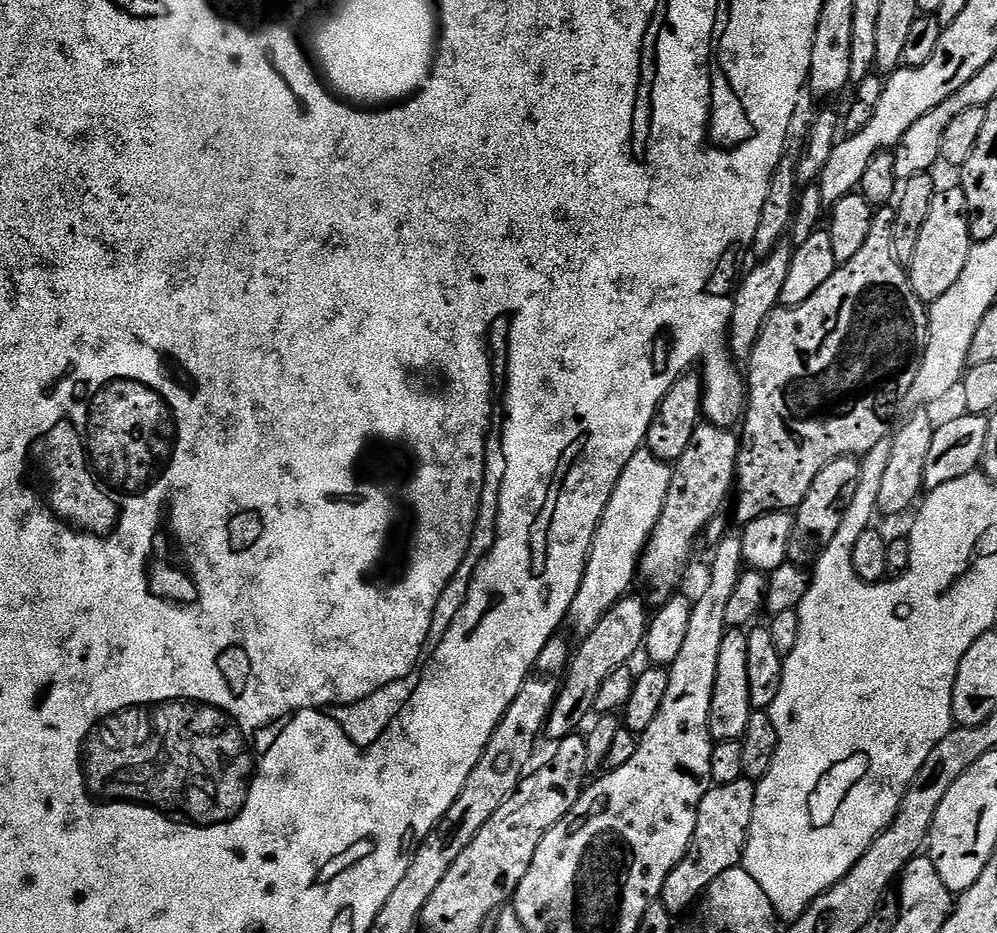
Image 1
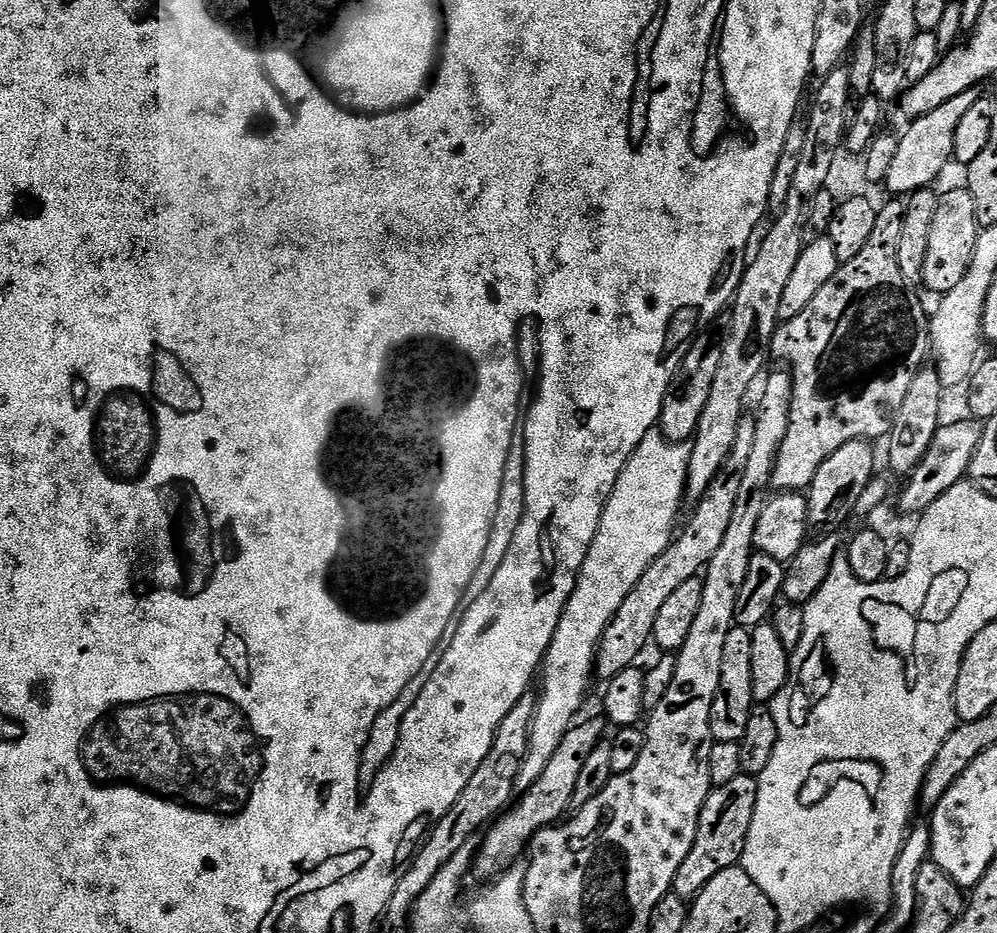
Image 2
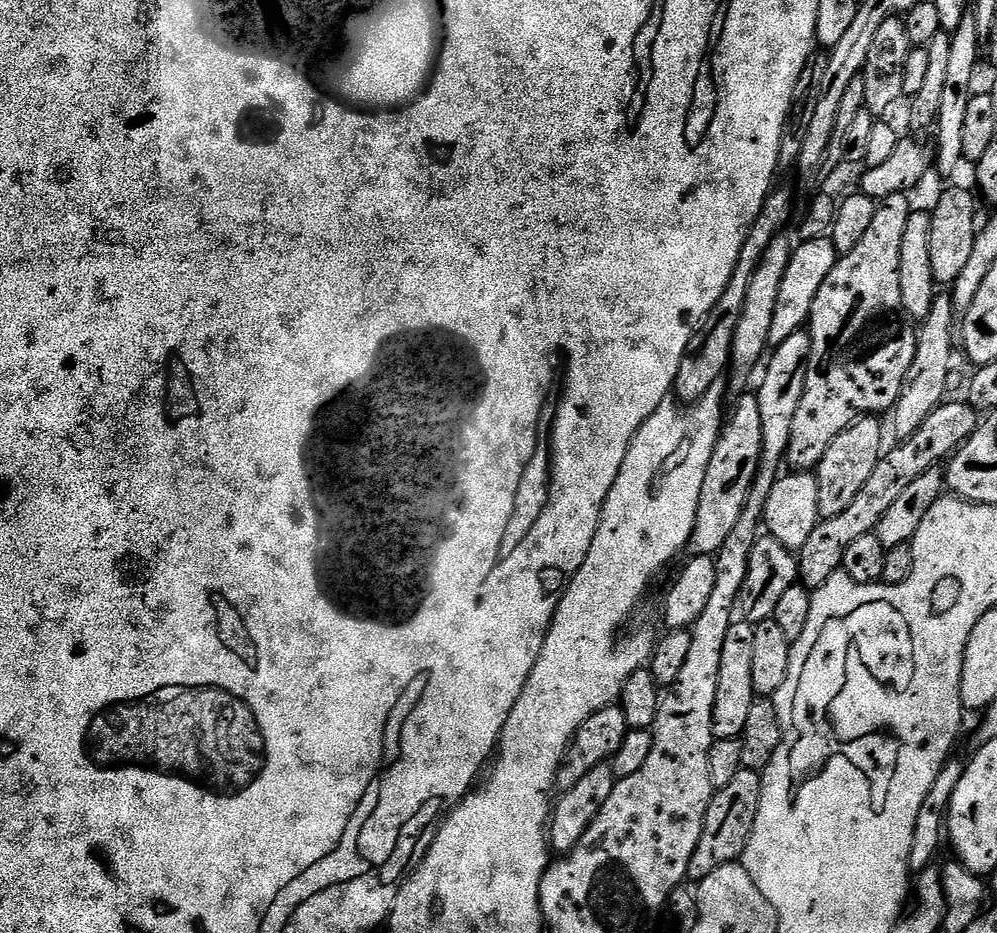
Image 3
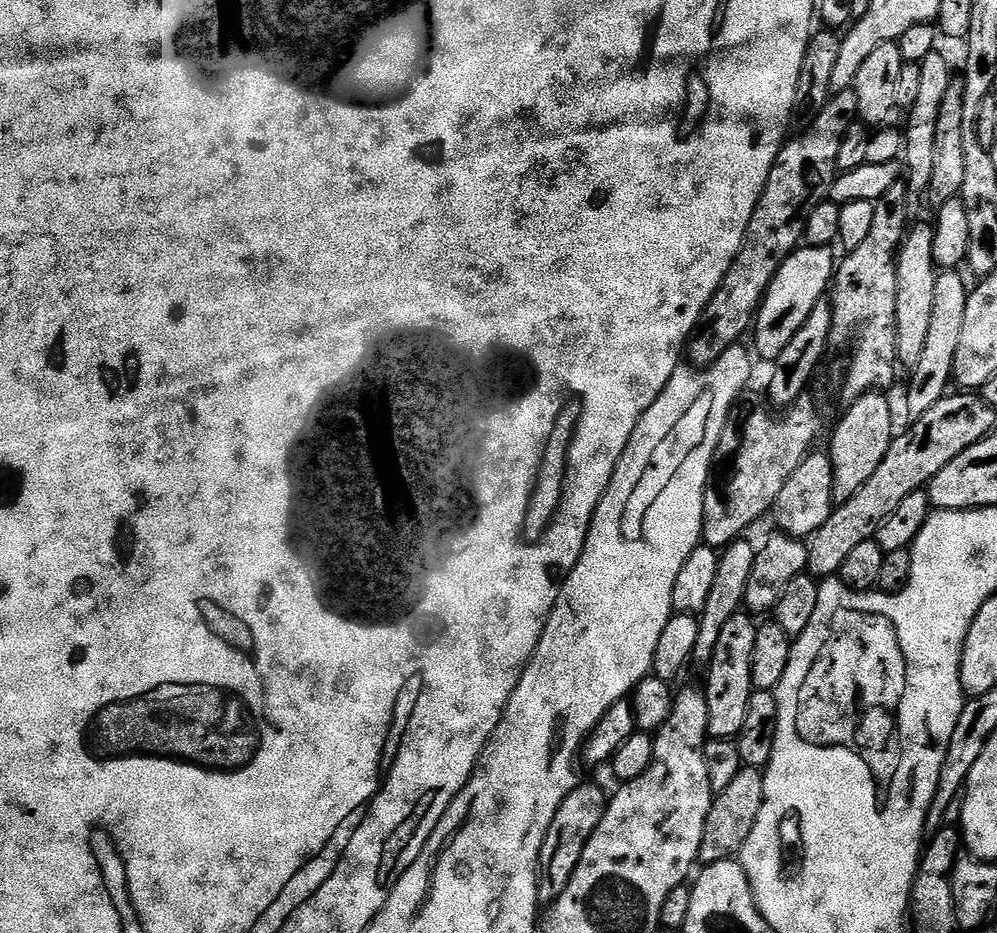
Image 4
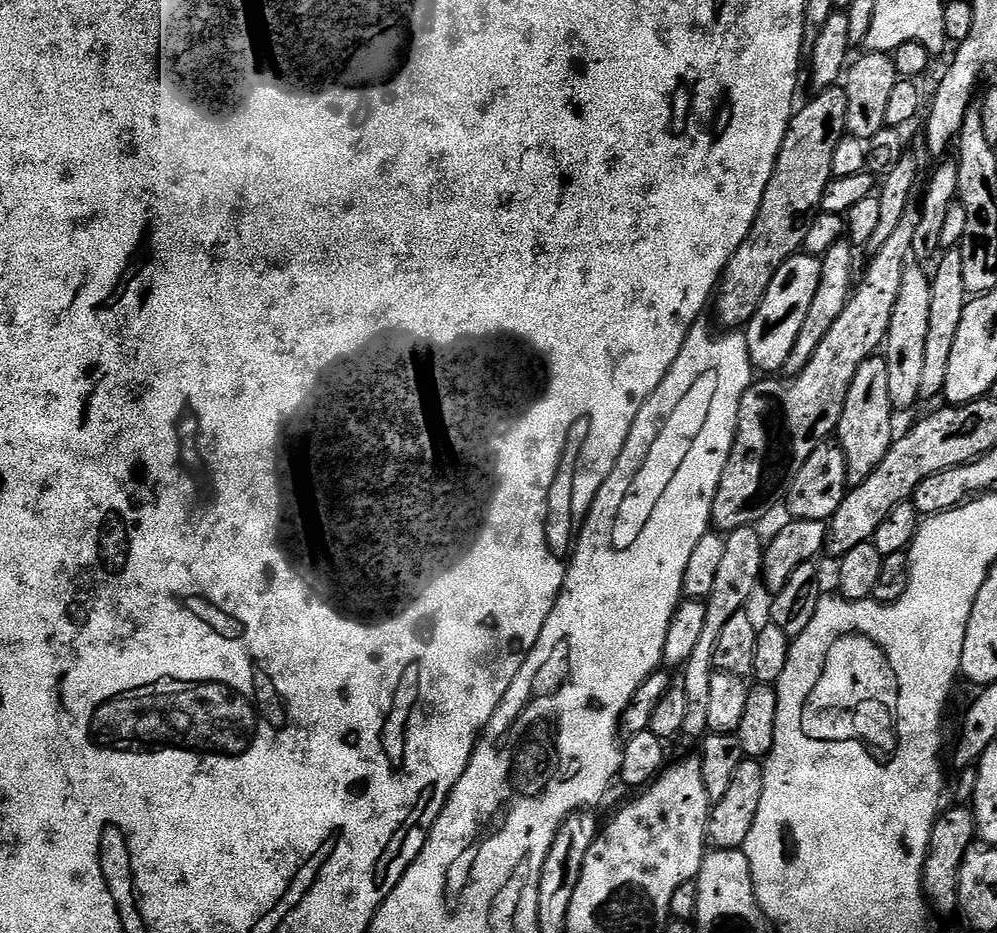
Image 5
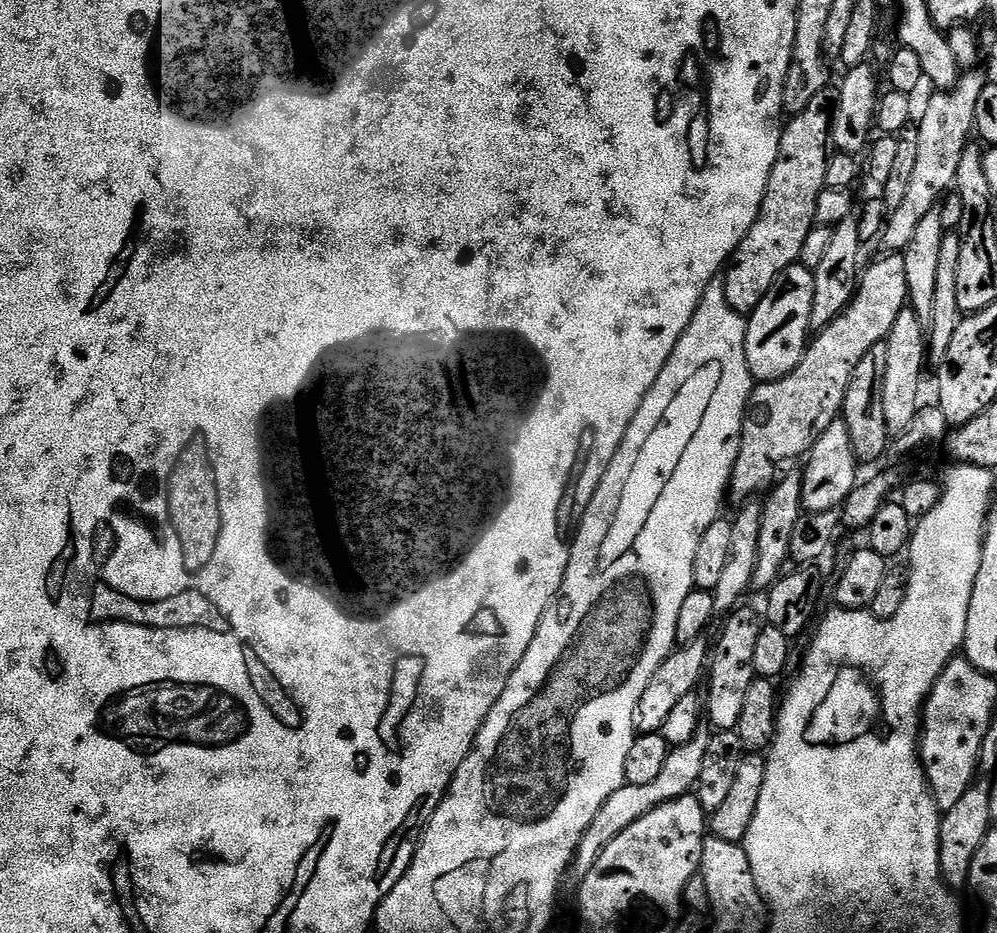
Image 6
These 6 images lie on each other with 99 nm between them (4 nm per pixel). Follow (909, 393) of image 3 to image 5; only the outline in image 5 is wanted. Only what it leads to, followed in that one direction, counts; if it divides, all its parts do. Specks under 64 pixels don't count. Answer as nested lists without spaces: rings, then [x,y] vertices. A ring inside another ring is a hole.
[[[948,250],[939,257],[935,265],[936,273],[931,273],[932,289],[930,290],[930,331],[926,333],[926,363],[922,374],[921,397],[925,401],[939,397],[946,382],[946,365],[950,362],[950,350],[954,350],[954,337],[958,334],[958,322],[962,322],[962,310],[970,299],[966,290],[966,281],[962,279],[962,254],[959,250]]]

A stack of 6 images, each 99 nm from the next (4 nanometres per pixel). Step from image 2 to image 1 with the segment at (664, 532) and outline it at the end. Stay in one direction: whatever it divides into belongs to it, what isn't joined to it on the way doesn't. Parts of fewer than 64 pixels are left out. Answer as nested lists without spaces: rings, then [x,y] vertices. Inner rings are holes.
[[[638,451],[634,454],[634,458],[630,458],[630,462],[626,462],[624,474],[616,484],[614,494],[602,514],[600,525],[592,539],[588,565],[584,571],[582,582],[578,586],[578,594],[572,603],[570,624],[572,620],[573,626],[576,627],[577,637],[583,638],[588,635],[590,630],[594,630],[594,626],[598,626],[598,622],[604,617],[604,613],[612,609],[619,600],[624,599],[626,593],[631,589],[628,587],[631,586],[632,579],[634,581],[637,579],[640,556],[644,553],[648,539],[652,537],[654,526],[662,514],[662,506],[666,506],[666,490],[670,490],[671,477],[672,468],[669,461],[658,459],[653,452]]]

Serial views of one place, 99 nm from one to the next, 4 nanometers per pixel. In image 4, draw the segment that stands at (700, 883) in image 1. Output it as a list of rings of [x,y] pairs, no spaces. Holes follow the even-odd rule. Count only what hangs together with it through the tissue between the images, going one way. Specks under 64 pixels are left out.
[[[741,768],[726,790],[715,793],[710,814],[706,814],[706,826],[702,830],[699,863],[713,864],[739,857],[742,846],[746,846],[746,838],[750,838],[750,830],[754,830],[754,822],[758,822],[758,810],[762,810],[763,801],[763,771],[759,768]]]

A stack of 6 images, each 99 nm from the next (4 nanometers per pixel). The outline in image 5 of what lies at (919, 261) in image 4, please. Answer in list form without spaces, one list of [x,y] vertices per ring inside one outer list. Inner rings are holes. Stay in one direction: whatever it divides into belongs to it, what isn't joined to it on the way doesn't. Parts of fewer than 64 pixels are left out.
[[[905,267],[902,274],[902,290],[898,290],[898,302],[890,314],[888,339],[882,348],[886,362],[886,386],[890,386],[890,402],[897,413],[921,403],[922,374],[926,363],[926,333],[930,331],[929,273],[920,268]]]

